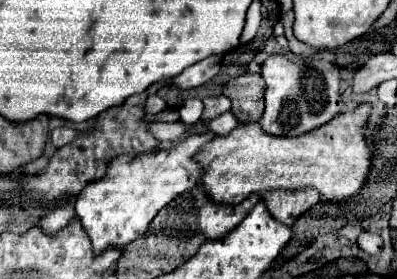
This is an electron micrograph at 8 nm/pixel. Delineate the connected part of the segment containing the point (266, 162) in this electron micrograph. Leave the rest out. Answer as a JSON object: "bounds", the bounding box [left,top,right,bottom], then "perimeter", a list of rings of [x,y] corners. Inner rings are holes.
{"bounds":[195,104,373,204],"perimeter":[[[359,104],[355,110],[341,112],[327,126],[305,136],[271,136],[259,124],[239,124],[225,136],[215,136],[201,146],[195,162],[201,164],[203,176],[199,186],[209,192],[213,202],[237,204],[249,194],[267,190],[307,190],[315,188],[325,202],[341,202],[353,198],[367,180],[373,150],[367,142],[367,124],[371,104]]]}

